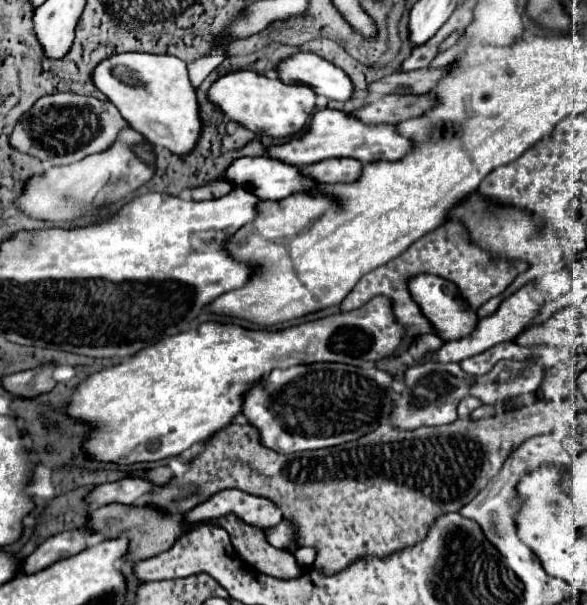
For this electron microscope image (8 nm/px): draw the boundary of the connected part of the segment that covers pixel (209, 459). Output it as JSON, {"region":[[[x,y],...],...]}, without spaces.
{"region":[[[539,399],[533,405],[501,415],[475,421],[457,419],[447,425],[419,427],[413,431],[403,431],[385,423],[373,433],[367,433],[347,445],[293,455],[267,449],[253,425],[231,423],[211,437],[207,449],[193,459],[191,469],[183,477],[173,477],[169,485],[157,489],[151,503],[179,517],[221,489],[235,487],[251,495],[267,497],[281,507],[285,519],[293,519],[297,523],[299,545],[315,545],[315,549],[319,549],[319,561],[315,567],[323,569],[323,573],[337,573],[363,555],[385,557],[387,553],[399,551],[403,545],[415,545],[415,541],[427,533],[431,517],[439,517],[439,513],[447,511],[459,511],[467,501],[471,501],[471,497],[475,497],[475,493],[479,493],[479,489],[483,489],[483,485],[487,485],[515,445],[523,443],[527,437],[553,431],[555,423],[567,423],[565,409],[561,403]]]}

